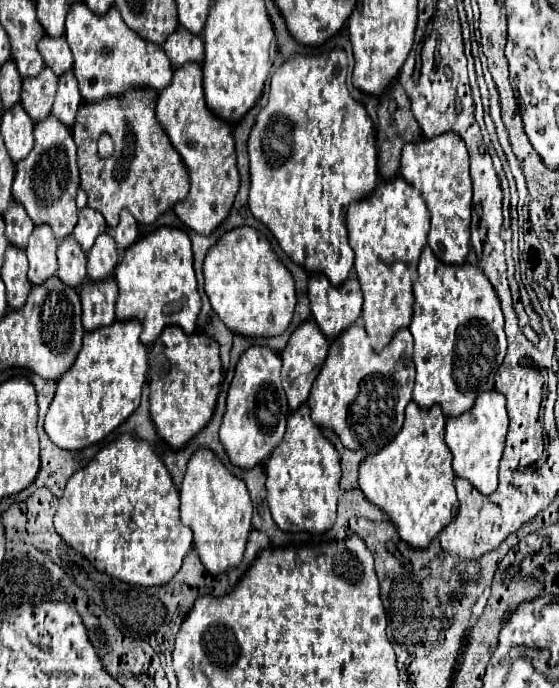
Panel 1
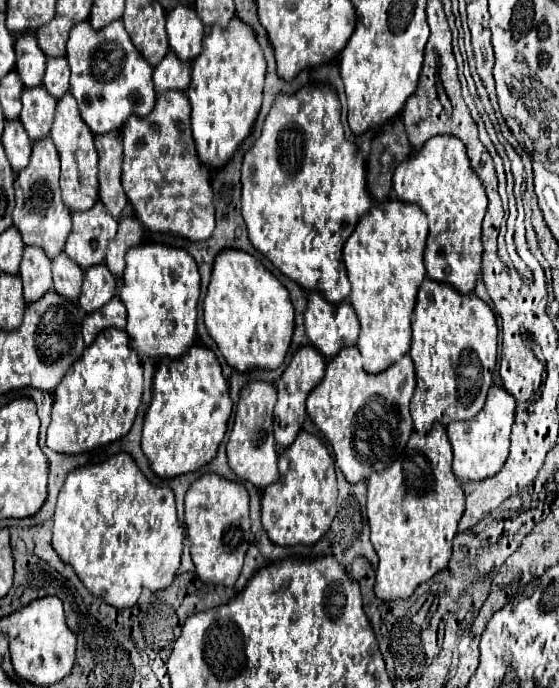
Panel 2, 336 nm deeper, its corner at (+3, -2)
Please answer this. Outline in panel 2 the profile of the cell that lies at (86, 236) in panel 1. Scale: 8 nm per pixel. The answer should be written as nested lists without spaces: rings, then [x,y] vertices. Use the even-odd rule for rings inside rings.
[[[97,201],[89,211],[73,213],[73,231],[65,243],[65,253],[81,267],[103,263],[109,239],[117,233],[117,219]]]

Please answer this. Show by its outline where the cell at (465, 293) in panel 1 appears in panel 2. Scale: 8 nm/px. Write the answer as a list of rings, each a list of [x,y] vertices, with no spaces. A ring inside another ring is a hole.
[[[423,279],[413,311],[411,359],[415,363],[415,395],[411,417],[415,431],[427,431],[435,421],[447,425],[473,419],[485,405],[497,365],[497,319],[475,293],[459,293],[449,283]]]

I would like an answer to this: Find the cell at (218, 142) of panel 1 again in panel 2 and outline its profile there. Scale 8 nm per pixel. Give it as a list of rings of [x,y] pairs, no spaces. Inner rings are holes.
[[[165,91],[157,95],[157,103],[147,117],[131,115],[123,127],[125,145],[125,167],[123,167],[123,187],[129,203],[135,207],[137,219],[155,233],[177,233],[189,241],[207,241],[215,229],[215,205],[211,171],[203,167],[197,157],[195,141],[191,135],[191,103],[181,91]]]

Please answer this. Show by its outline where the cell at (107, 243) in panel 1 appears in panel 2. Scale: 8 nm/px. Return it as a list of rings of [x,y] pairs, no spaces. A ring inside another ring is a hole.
[[[105,263],[97,267],[89,267],[89,271],[85,271],[79,305],[87,313],[93,313],[101,309],[113,295],[115,295],[115,277],[105,267]]]

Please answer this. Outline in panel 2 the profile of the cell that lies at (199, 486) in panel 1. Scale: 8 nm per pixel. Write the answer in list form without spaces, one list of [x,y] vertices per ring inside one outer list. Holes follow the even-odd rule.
[[[205,473],[199,477],[185,495],[185,527],[199,579],[205,583],[221,583],[233,587],[241,573],[251,535],[249,493],[245,485],[239,481],[223,479],[215,473]]]

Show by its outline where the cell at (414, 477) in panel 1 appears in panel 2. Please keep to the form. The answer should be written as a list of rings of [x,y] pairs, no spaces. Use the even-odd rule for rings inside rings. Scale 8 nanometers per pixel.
[[[435,423],[427,435],[413,431],[403,455],[367,479],[367,519],[379,555],[375,593],[383,601],[409,597],[419,583],[439,573],[451,557],[451,541],[465,509],[465,495],[451,471],[445,427]]]

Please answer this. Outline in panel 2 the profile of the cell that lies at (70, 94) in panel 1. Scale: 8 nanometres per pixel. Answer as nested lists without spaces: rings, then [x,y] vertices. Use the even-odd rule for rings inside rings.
[[[71,93],[57,101],[57,113],[51,129],[51,139],[61,157],[61,191],[65,205],[71,211],[85,211],[97,201],[97,153],[93,145],[93,133],[79,115],[77,101]]]

